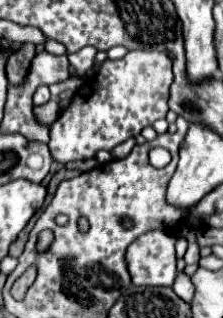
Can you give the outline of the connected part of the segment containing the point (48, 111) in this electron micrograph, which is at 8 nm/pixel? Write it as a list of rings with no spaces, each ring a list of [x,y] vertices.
[[[51,99],[49,103],[45,103],[41,107],[35,107],[33,113],[35,113],[35,119],[41,125],[51,125],[59,117],[59,101],[57,99]]]

